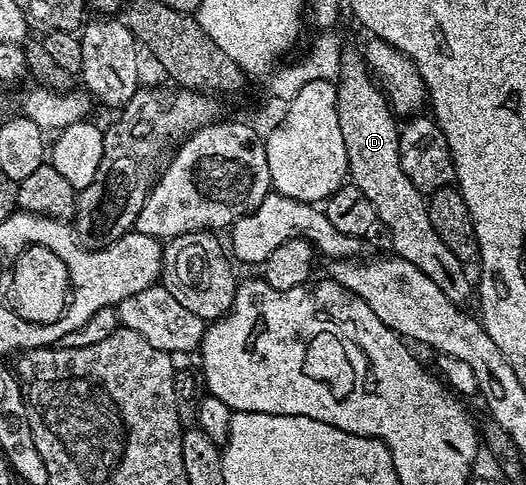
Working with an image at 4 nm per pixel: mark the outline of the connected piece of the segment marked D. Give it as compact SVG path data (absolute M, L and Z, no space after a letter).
M349 47L344 48L340 55L340 69L337 78L337 119L341 123L341 136L345 139L345 155L347 156L347 171L349 174L350 184L355 185L361 191L365 191L365 199L369 199L369 203L373 203L375 208L375 215L380 226L384 225L387 228L387 233L391 236L391 245L394 256L403 257L409 263L413 263L413 267L417 267L417 271L421 271L425 275L429 275L429 279L433 279L433 283L437 283L437 287L441 287L441 291L445 291L445 295L449 295L449 299L454 305L462 306L463 300L467 296L472 296L473 281L467 278L464 262L457 259L457 255L453 255L453 251L449 251L449 247L445 247L445 243L441 243L441 235L437 235L437 231L433 231L433 223L429 223L429 211L427 210L427 197L417 187L413 187L413 183L409 183L409 175L405 175L405 171L401 171L401 159L399 158L399 130L400 126L397 124L396 118L393 116L392 108L389 106L388 98L385 96L383 90L373 80L370 70L363 59L362 52L354 51Z

